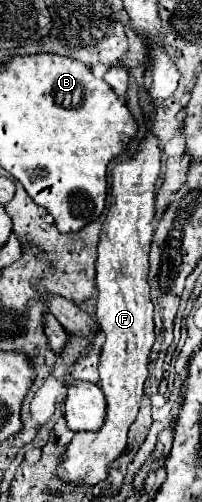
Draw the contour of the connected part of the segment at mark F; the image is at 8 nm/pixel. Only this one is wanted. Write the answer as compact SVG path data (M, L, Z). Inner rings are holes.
M153 134L141 142L139 152L113 168L111 208L103 222L97 258L97 322L105 334L105 346L99 358L101 390L107 400L107 418L99 432L77 432L67 446L57 478L73 486L95 486L109 476L113 460L121 456L127 446L129 426L137 418L143 384L147 378L149 352L155 340L153 332L153 302L149 298L149 246L153 240L153 204L155 180L159 178L159 146Z

